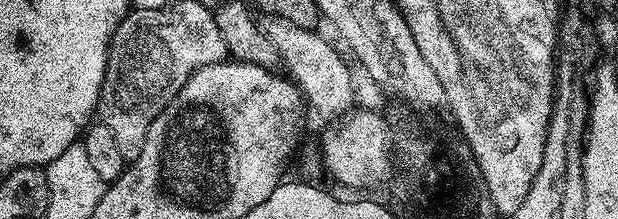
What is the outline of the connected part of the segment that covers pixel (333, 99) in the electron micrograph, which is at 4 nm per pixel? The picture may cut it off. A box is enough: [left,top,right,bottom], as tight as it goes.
[264,18,356,115]

